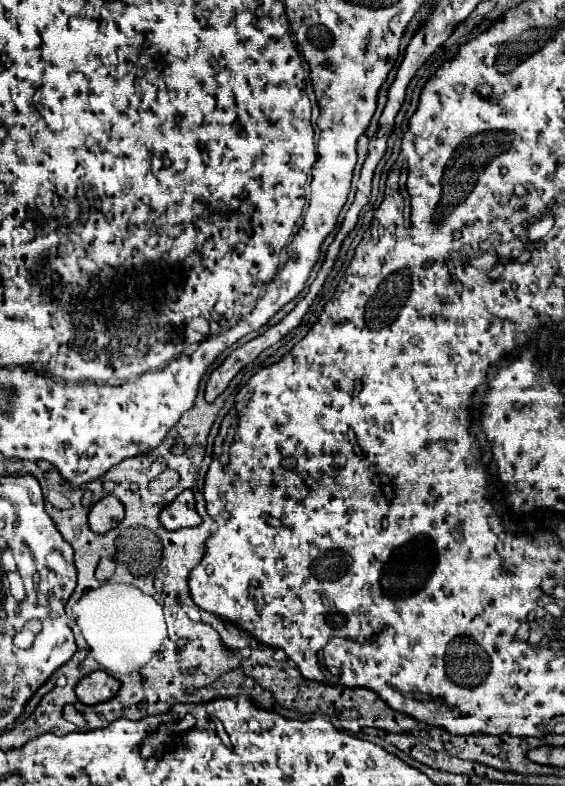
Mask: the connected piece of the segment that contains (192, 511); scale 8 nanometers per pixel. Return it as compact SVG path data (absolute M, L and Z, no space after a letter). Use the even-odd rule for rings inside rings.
M184 490L182 494L178 494L176 500L162 510L160 522L162 522L168 530L200 526L200 524L202 524L202 518L200 518L200 514L196 512L192 490Z

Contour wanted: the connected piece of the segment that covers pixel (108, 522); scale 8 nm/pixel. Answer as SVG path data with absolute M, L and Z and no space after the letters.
M104 496L96 502L88 514L90 530L96 534L106 534L108 530L116 528L124 518L124 508L114 496Z

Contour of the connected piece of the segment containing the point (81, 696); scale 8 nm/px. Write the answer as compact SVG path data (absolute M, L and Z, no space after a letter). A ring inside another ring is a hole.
M92 672L88 676L84 676L78 684L76 684L76 696L82 704L100 704L106 702L110 698L116 696L116 692L120 690L120 682L106 674L106 672Z

